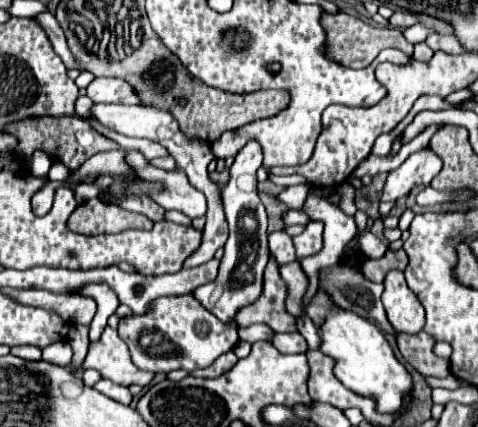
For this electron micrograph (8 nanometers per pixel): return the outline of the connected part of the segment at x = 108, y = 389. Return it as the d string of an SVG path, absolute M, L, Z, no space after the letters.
M103 378L95 384L95 390L99 390L101 394L105 394L105 396L109 396L111 400L117 400L117 402L121 402L121 404L131 404L131 400L133 400L133 396L129 394L129 390L127 390L125 386L113 384L113 382L103 380Z

